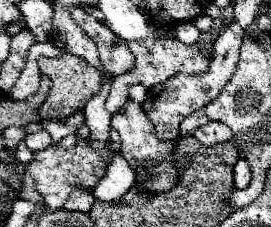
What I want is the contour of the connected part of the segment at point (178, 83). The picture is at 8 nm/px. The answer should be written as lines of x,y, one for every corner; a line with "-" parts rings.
233,21
225,33
221,33
217,37
217,41
213,43
215,49
215,57
211,59
211,65
207,69
207,73
199,73
199,75
187,75
187,73
177,73
171,79
167,79
165,83
159,83
155,87
149,89
147,99
143,103
143,111
147,113
147,117
151,119
151,123
155,125
157,137
161,141
169,141
169,139
177,139
179,137
179,123
193,111
197,111
199,107
207,105
211,99
215,99
219,95
219,91
225,87
225,83
231,79
231,75
235,73
237,61
239,61
239,47
243,41
243,27

